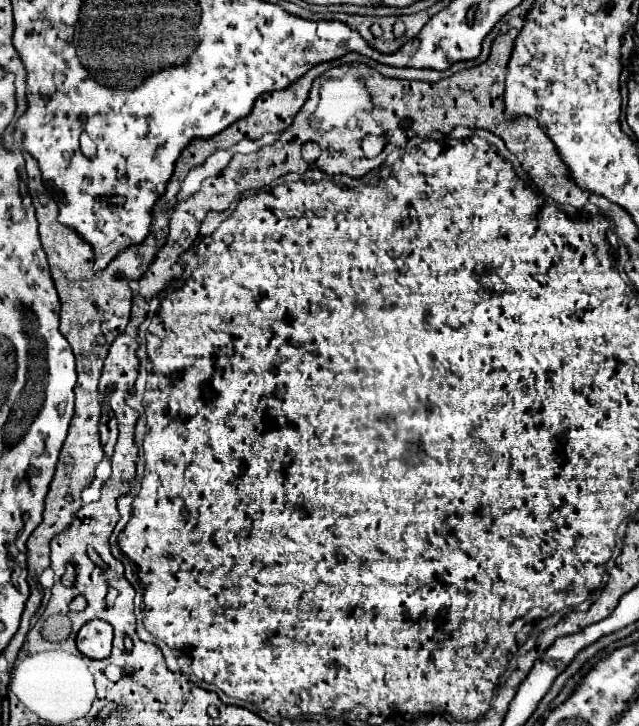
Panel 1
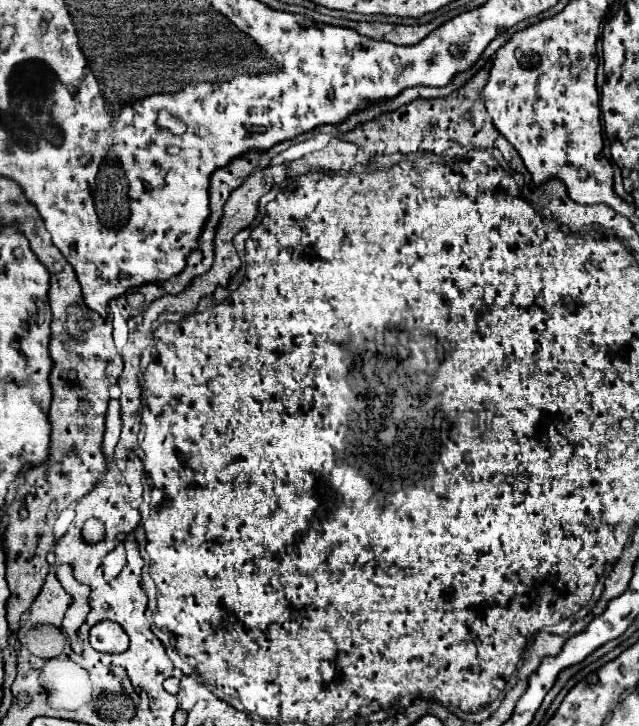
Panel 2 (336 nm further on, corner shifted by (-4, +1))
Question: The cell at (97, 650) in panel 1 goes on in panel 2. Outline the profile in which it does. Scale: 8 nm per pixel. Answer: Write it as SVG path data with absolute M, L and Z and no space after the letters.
M102 620L90 630L90 644L94 650L104 654L118 654L128 648L128 636L120 624Z

